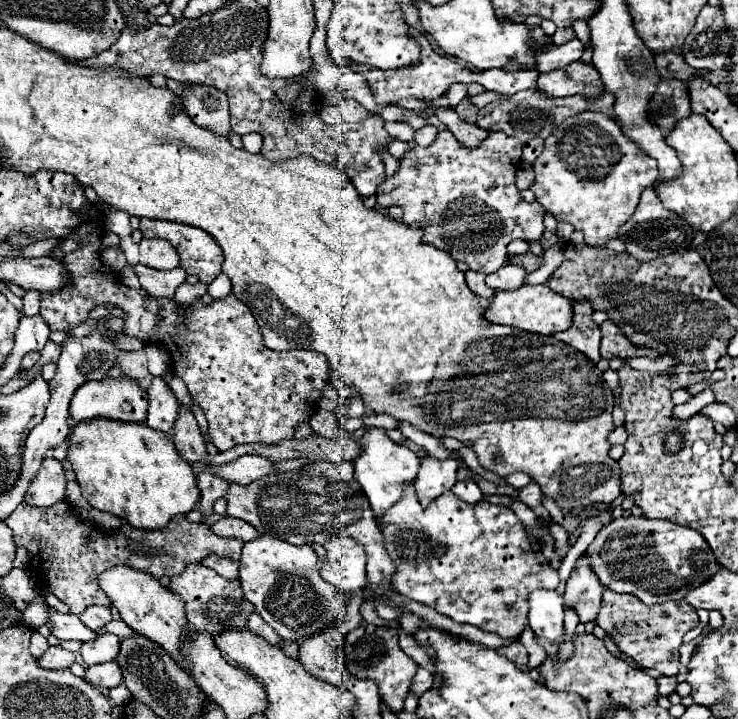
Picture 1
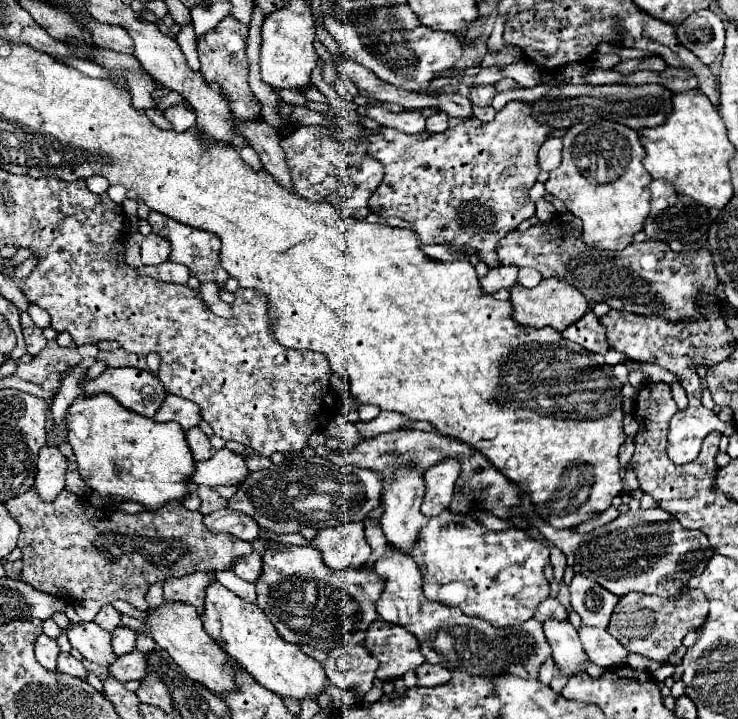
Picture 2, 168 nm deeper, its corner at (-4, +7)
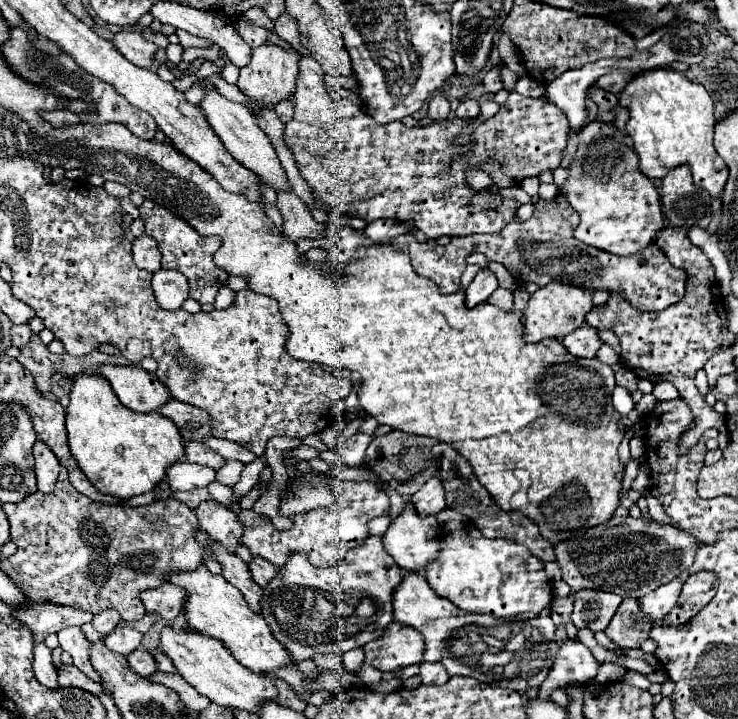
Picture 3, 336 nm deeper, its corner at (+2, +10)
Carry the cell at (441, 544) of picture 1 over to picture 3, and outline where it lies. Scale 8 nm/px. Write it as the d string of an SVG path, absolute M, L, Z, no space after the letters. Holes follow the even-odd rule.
M476 528L452 532L444 536L440 544L442 556L422 574L438 596L448 598L462 610L492 614L496 618L512 618L522 612L540 612L554 598L554 588L544 574L542 560L532 556L524 544L516 544L506 538L488 540Z

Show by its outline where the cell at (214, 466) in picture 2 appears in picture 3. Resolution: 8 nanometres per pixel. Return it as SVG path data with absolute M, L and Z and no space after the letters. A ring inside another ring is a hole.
M180 460L170 466L170 472L166 470L166 480L168 480L172 492L194 490L200 486L208 486L214 480L214 470L200 468L198 464L190 464L186 460Z

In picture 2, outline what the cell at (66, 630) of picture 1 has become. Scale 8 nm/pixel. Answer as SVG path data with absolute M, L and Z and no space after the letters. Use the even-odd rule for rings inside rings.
M80 621L70 623L66 629L66 635L74 649L78 649L86 659L108 667L112 659L116 657L110 649L110 633L98 627L96 623Z

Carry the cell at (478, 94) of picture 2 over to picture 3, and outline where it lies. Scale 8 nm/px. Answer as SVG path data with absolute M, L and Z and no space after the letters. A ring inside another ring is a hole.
M492 68L486 72L484 76L484 84L482 84L490 94L496 94L498 90L502 90L502 78L500 78L500 68Z

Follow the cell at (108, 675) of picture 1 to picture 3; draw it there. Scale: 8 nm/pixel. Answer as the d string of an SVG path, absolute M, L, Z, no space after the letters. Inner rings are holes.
M138 648L130 656L126 656L126 660L128 660L130 668L136 674L140 674L142 678L150 678L156 672L156 660L154 660L154 656L146 648Z

